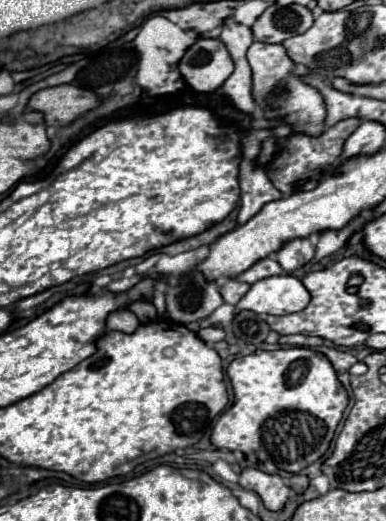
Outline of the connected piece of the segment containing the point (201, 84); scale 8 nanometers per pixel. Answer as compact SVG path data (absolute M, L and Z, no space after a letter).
M199 37L181 57L179 71L191 89L211 93L233 73L233 61L219 39Z

